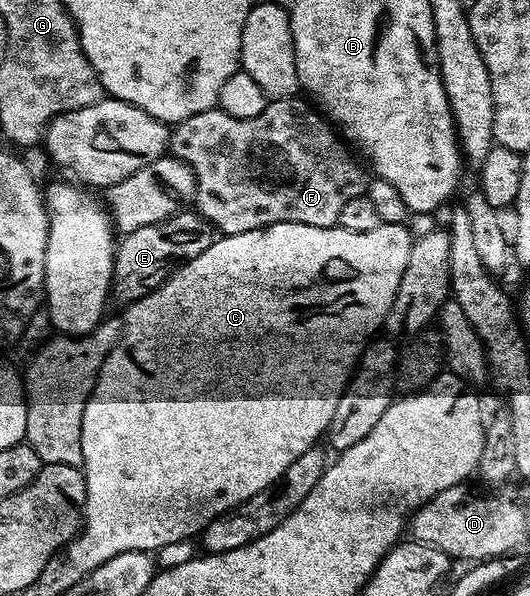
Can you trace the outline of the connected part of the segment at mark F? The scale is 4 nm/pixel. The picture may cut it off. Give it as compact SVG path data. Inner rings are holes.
M300 97L273 99L269 102L266 109L262 109L262 113L258 113L258 117L235 119L227 115L225 111L213 109L211 111L203 111L202 113L194 113L194 117L184 119L181 123L177 123L171 128L171 154L175 158L181 159L192 170L196 178L195 210L199 211L202 218L207 219L216 228L217 232L223 233L225 236L237 235L238 233L253 231L259 227L269 227L275 223L297 223L298 225L314 225L315 227L334 227L340 222L340 214L344 206L350 201L354 201L354 197L365 194L370 182L369 176L364 176L365 168L363 166L360 168L356 164L357 156L355 154L352 156L347 151L349 148L346 146L345 140L337 134L333 124L319 110L313 109L311 106L309 107L300 100Z

